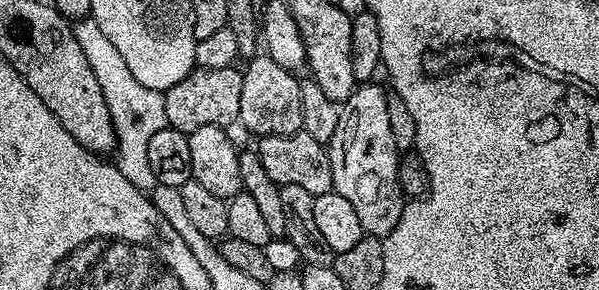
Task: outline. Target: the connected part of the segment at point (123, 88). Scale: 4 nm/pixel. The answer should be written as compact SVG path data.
M82 19L74 25L74 34L80 43L80 51L88 59L92 71L96 71L96 80L100 82L100 91L104 91L104 99L108 103L108 111L112 115L114 130L118 136L116 164L124 179L143 191L153 190L156 182L154 172L148 163L148 139L156 135L156 131L167 128L164 96L159 90L144 87L128 71L128 63L124 63L124 55L112 47L104 31L92 19Z

